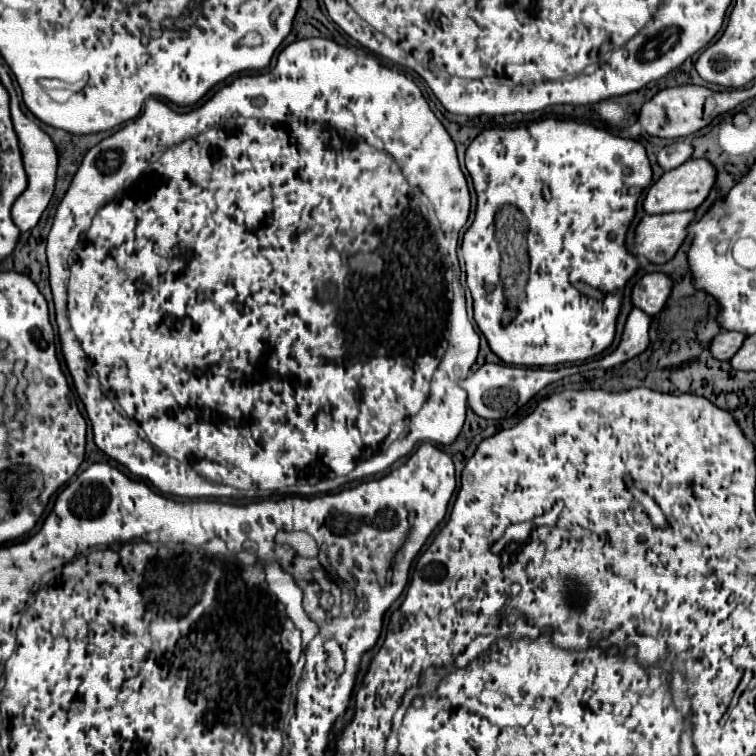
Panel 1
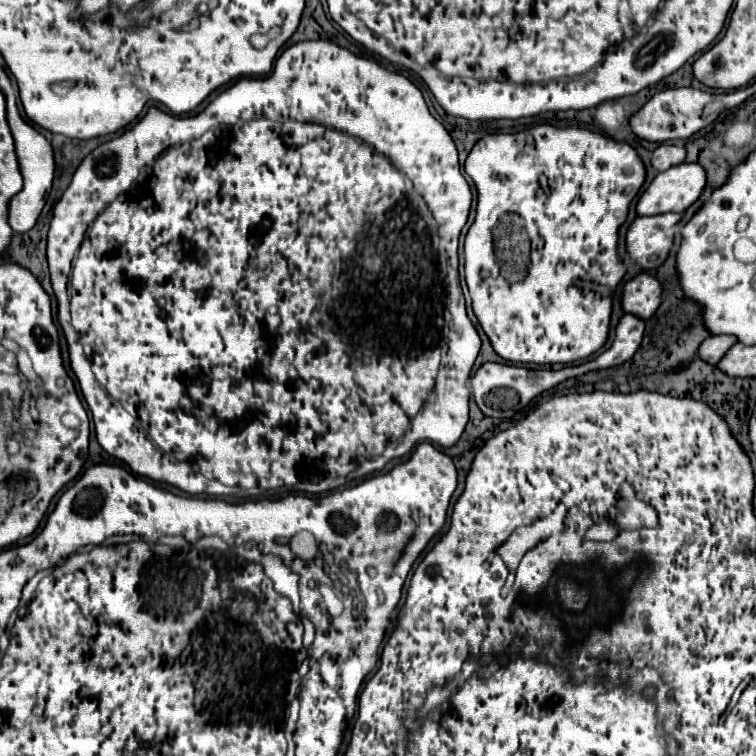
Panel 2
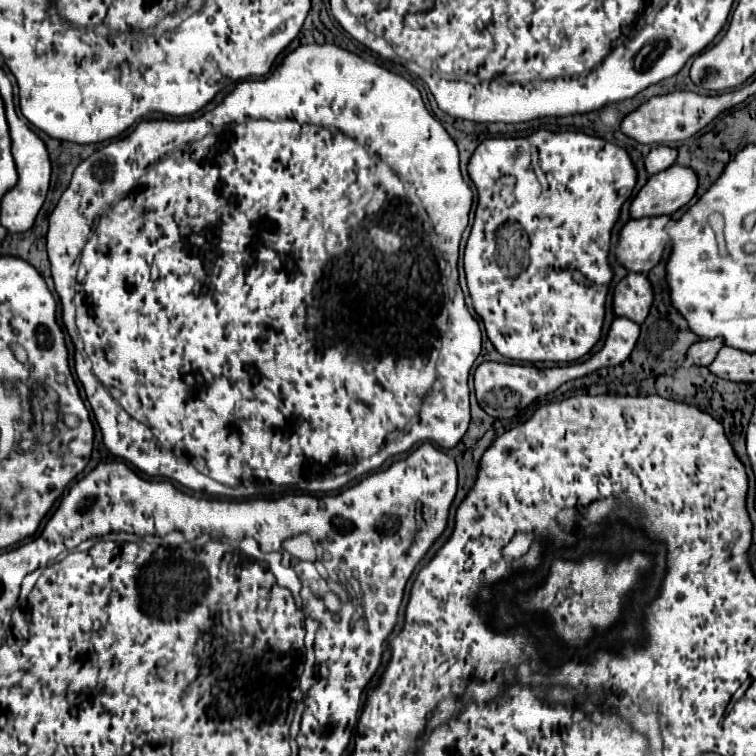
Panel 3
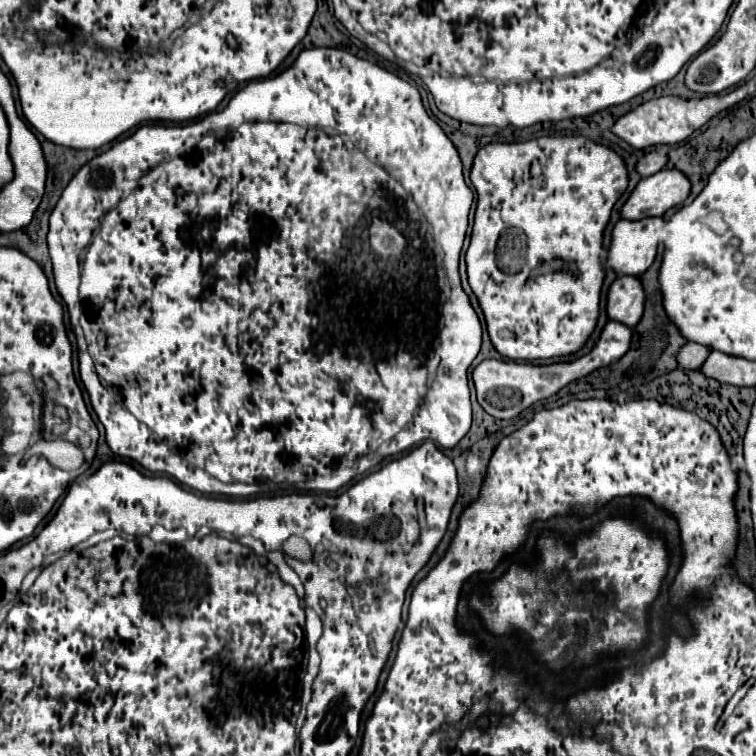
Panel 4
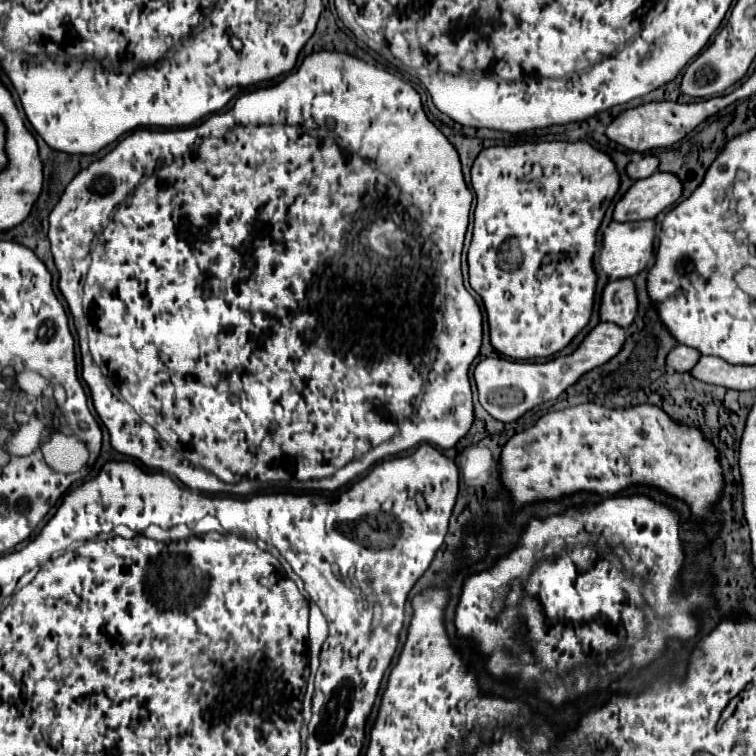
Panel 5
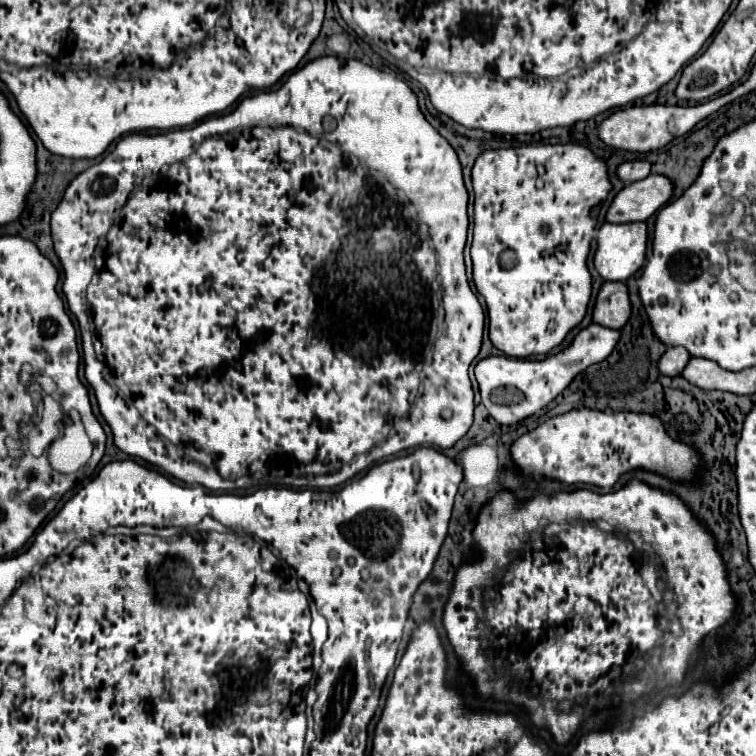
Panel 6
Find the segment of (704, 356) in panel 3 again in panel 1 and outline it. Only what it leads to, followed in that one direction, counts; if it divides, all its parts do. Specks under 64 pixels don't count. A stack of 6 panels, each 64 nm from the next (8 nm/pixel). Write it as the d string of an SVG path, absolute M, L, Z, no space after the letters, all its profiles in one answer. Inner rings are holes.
M720 332L714 340L712 340L712 346L710 346L710 352L714 358L718 360L730 360L738 350L740 346L744 344L748 336L742 334L742 332Z

